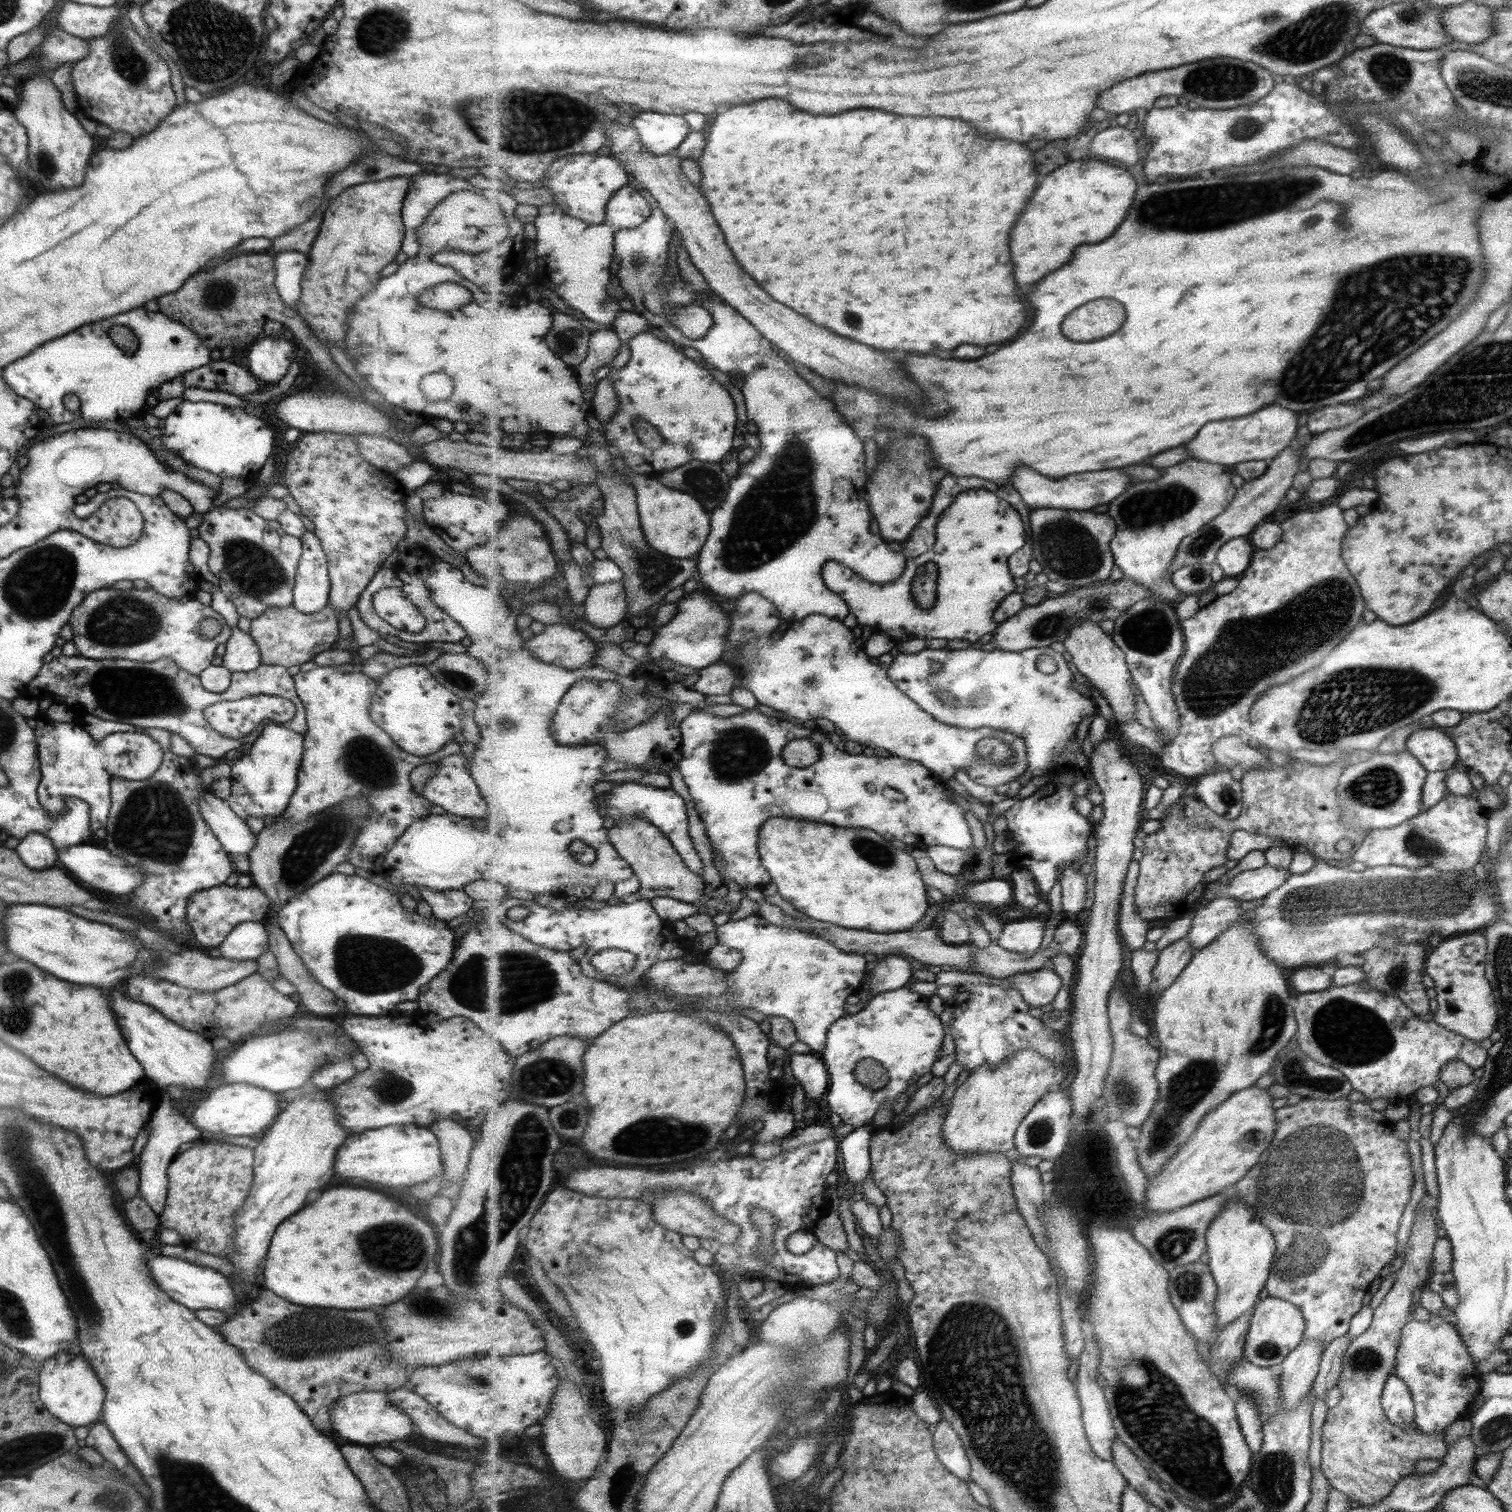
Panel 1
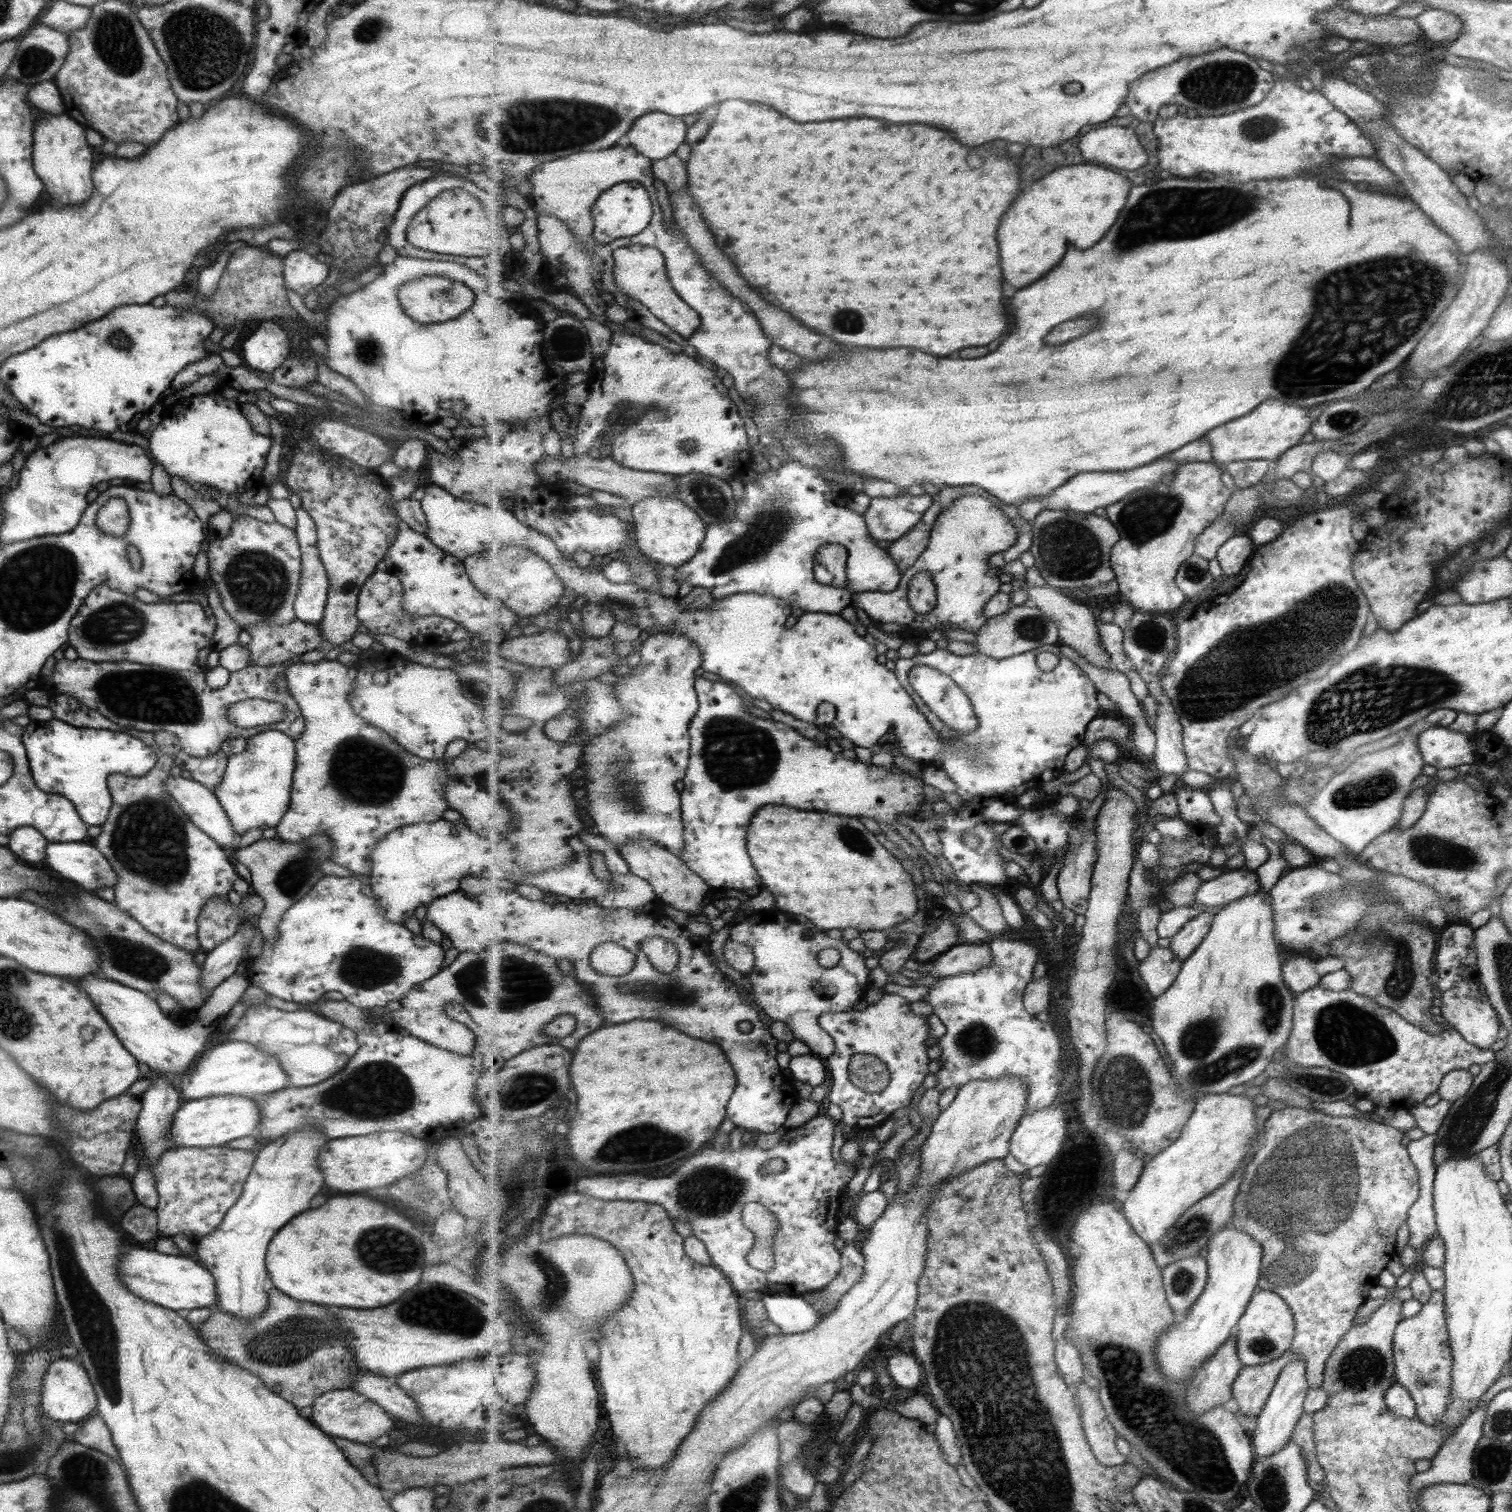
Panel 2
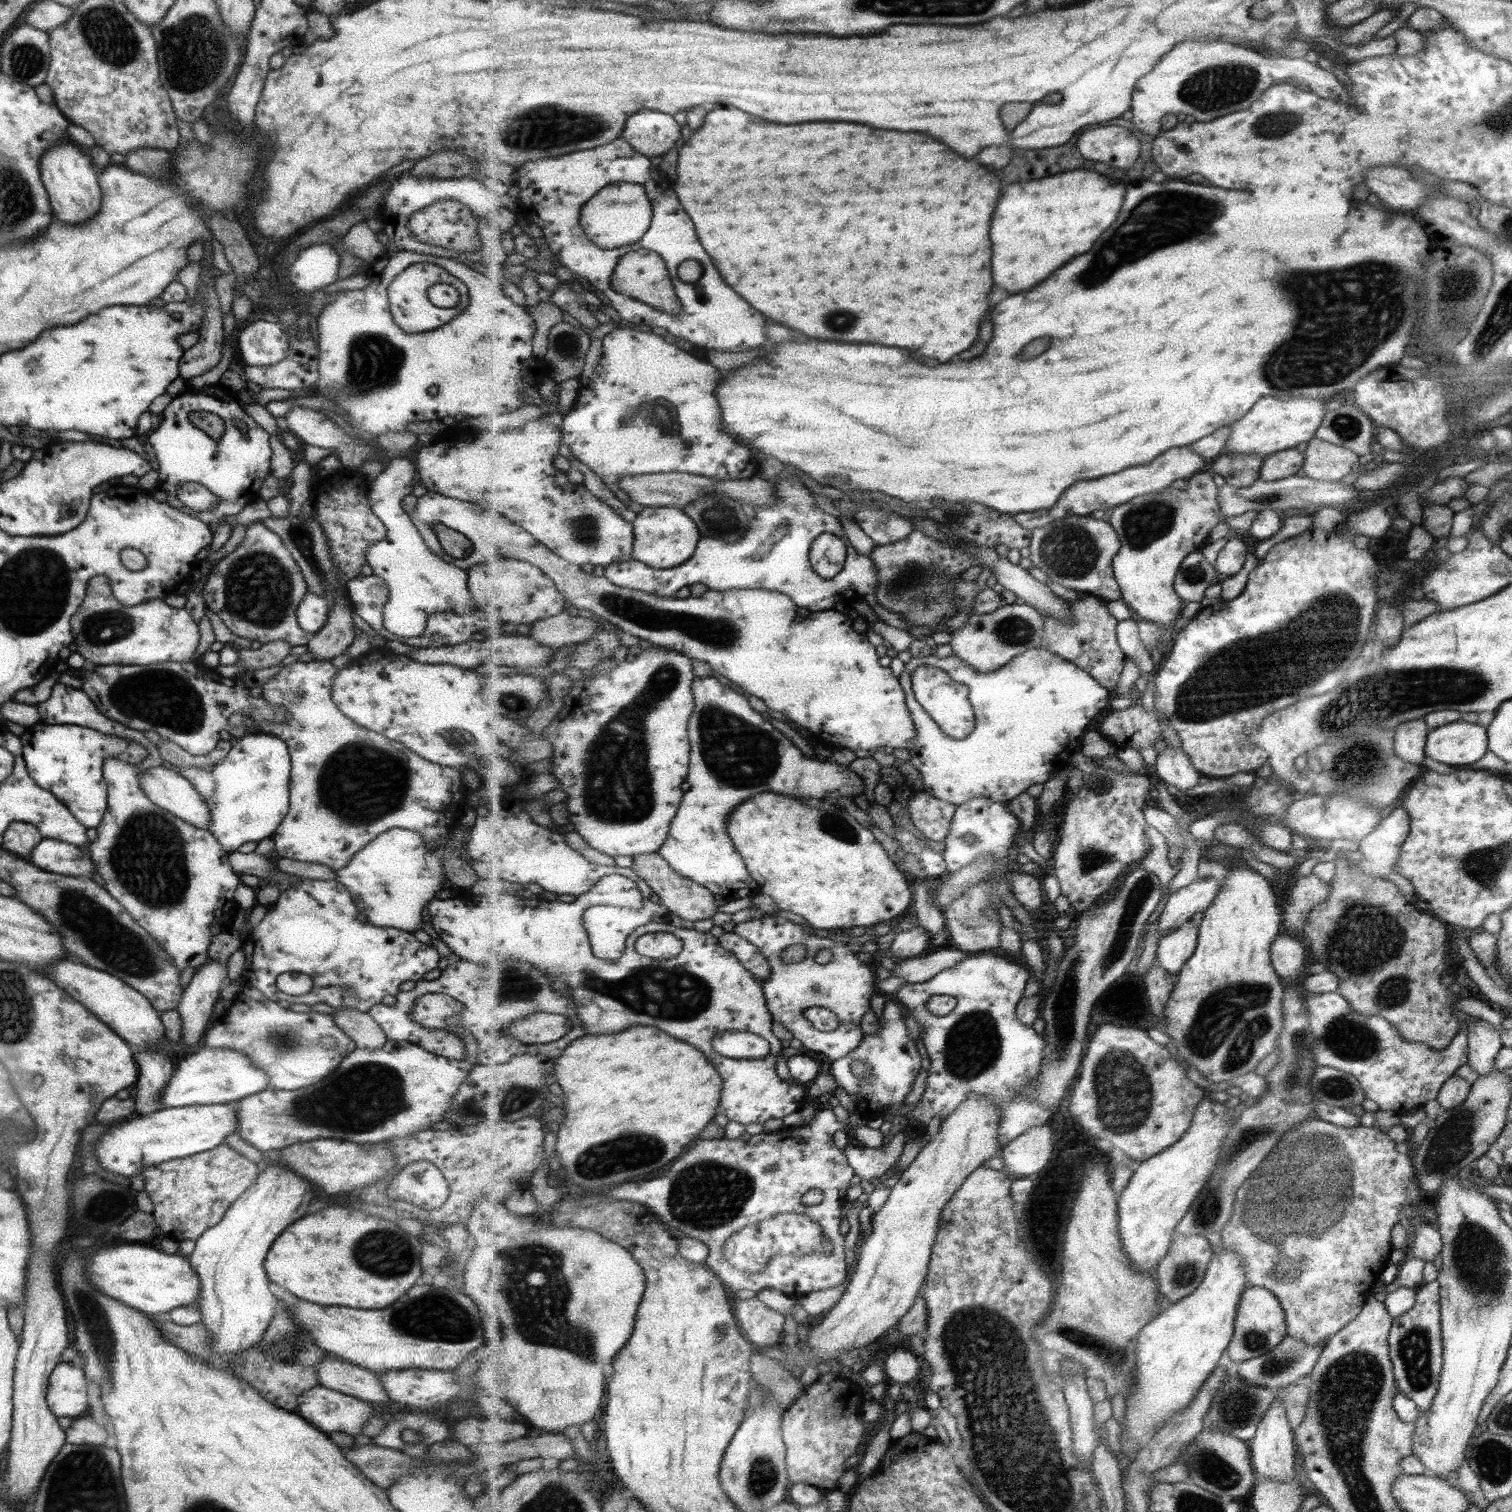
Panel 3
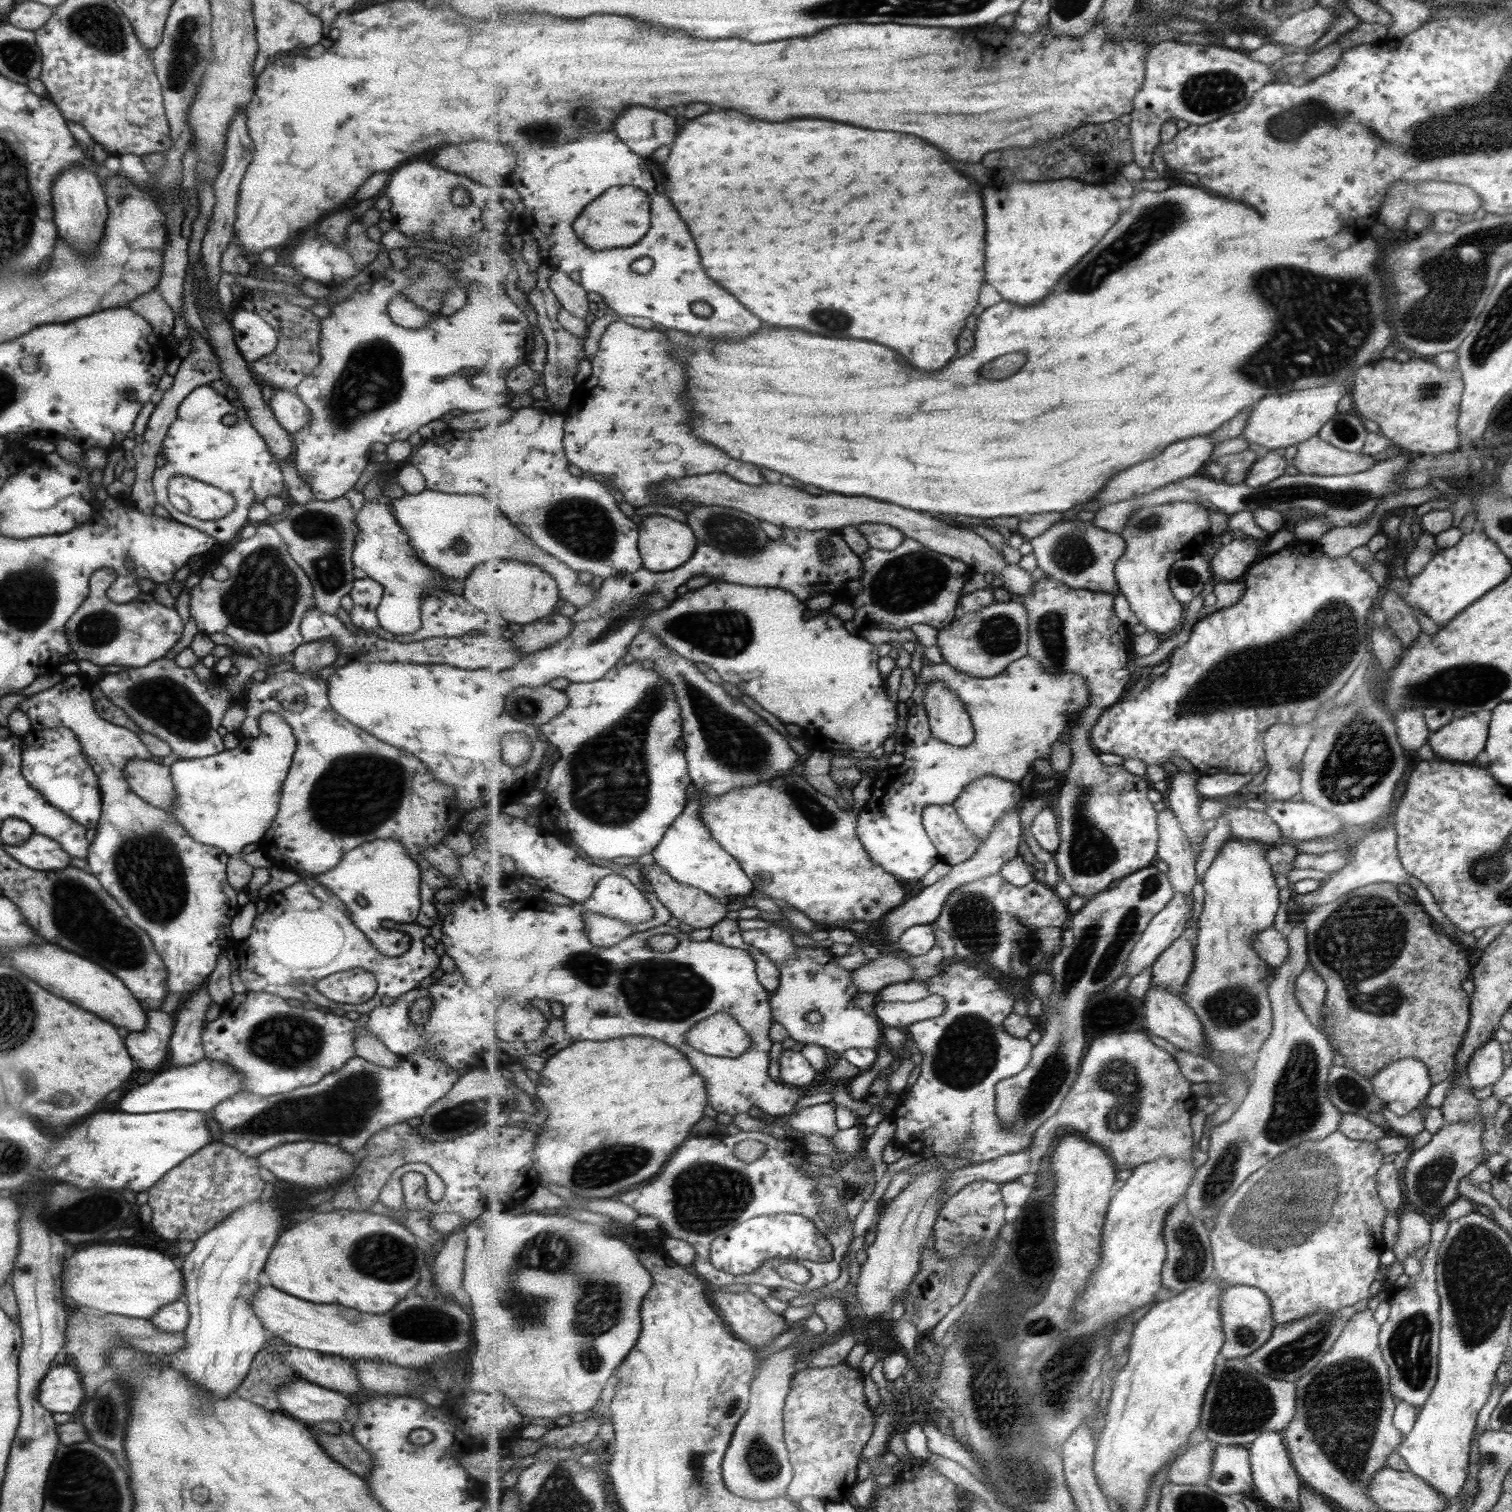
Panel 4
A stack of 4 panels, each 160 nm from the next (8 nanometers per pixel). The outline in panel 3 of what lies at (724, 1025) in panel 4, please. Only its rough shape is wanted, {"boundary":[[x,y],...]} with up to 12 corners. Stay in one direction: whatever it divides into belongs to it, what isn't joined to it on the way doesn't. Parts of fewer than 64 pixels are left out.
{"boundary":[[737,1029],[718,1032],[713,1046],[729,1058],[763,1058],[766,1038]]}

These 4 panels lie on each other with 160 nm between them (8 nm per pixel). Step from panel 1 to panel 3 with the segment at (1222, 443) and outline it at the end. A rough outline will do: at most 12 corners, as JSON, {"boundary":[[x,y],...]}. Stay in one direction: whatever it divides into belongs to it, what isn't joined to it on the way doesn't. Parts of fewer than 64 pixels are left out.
{"boundary":[[1263,397],[1224,454],[1267,456],[1313,438],[1321,400]]}

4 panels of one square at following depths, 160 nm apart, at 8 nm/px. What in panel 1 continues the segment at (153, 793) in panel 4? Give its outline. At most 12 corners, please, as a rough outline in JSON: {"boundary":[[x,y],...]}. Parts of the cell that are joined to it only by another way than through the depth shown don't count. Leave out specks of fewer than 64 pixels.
{"boundary":[[209,791],[198,807],[222,849],[232,858],[253,850],[256,835]]}

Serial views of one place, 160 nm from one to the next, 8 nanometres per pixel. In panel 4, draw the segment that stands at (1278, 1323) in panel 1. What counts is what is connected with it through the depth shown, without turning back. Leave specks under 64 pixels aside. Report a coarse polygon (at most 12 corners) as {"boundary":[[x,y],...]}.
{"boundary":[[1226,1285],[1225,1358],[1265,1346],[1277,1323],[1264,1290]]}

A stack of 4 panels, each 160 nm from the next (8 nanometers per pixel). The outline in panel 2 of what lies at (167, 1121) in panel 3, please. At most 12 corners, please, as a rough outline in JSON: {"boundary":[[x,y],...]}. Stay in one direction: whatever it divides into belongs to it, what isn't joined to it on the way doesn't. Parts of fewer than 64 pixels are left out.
{"boundary":[[189,1100],[171,1123],[172,1148],[255,1135],[255,1101]]}

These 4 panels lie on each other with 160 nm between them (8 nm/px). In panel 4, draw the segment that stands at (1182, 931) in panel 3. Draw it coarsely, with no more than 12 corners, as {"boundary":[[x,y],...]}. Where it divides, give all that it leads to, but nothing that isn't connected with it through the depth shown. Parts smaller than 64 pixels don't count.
{"boundary":[[1187,935],[1149,969],[1153,983],[1183,998],[1195,966]]}

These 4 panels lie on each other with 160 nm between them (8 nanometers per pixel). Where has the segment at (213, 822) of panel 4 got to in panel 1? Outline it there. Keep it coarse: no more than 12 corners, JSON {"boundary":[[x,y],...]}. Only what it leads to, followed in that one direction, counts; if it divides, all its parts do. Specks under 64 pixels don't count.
{"boundary":[[265,725],[230,763],[224,801],[277,818],[297,786],[304,735]]}

